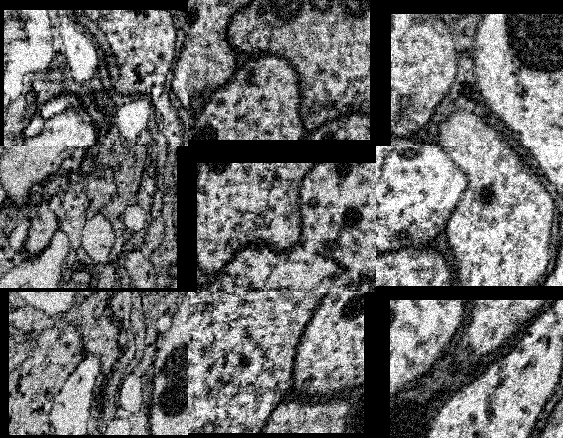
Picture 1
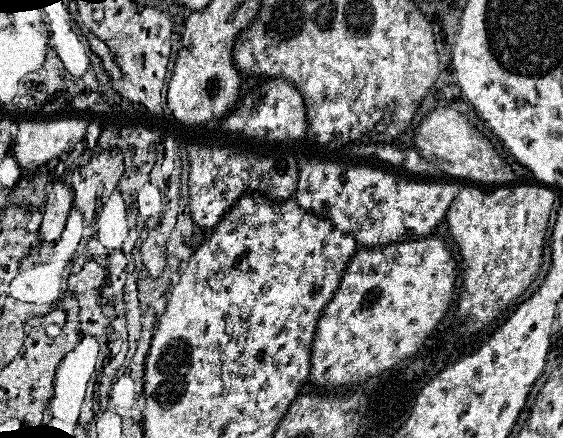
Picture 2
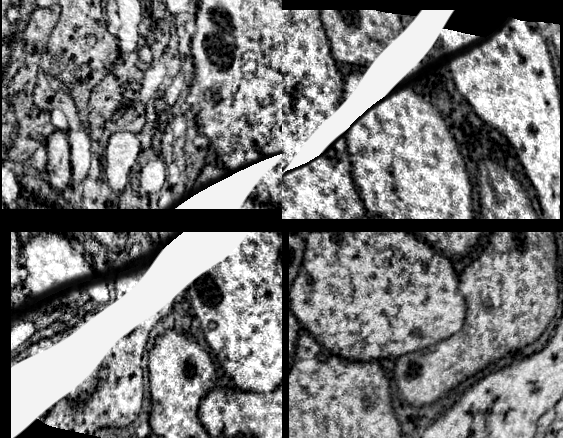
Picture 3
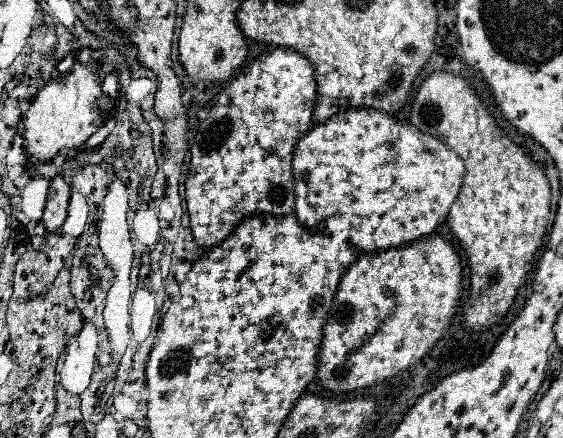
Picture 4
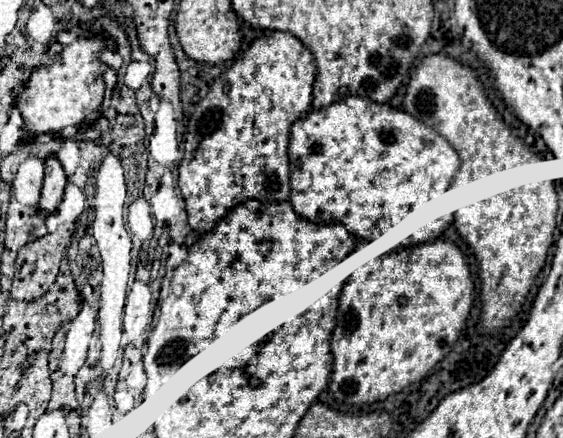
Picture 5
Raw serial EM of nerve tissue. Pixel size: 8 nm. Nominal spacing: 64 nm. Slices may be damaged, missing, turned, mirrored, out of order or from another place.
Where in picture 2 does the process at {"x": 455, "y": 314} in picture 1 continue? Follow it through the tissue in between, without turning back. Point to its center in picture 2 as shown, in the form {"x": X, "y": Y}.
{"x": 391, "y": 299}

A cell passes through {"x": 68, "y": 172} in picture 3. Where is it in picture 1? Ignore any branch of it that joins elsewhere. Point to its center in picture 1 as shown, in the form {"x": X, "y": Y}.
{"x": 43, "y": 227}

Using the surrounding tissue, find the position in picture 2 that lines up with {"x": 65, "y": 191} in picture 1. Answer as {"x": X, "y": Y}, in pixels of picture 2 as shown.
{"x": 78, "y": 179}

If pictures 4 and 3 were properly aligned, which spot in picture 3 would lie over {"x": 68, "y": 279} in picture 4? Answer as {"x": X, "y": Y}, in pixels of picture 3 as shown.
{"x": 89, "y": 99}

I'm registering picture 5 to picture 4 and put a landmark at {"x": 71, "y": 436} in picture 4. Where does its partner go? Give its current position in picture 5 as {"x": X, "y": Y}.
{"x": 64, "y": 424}

